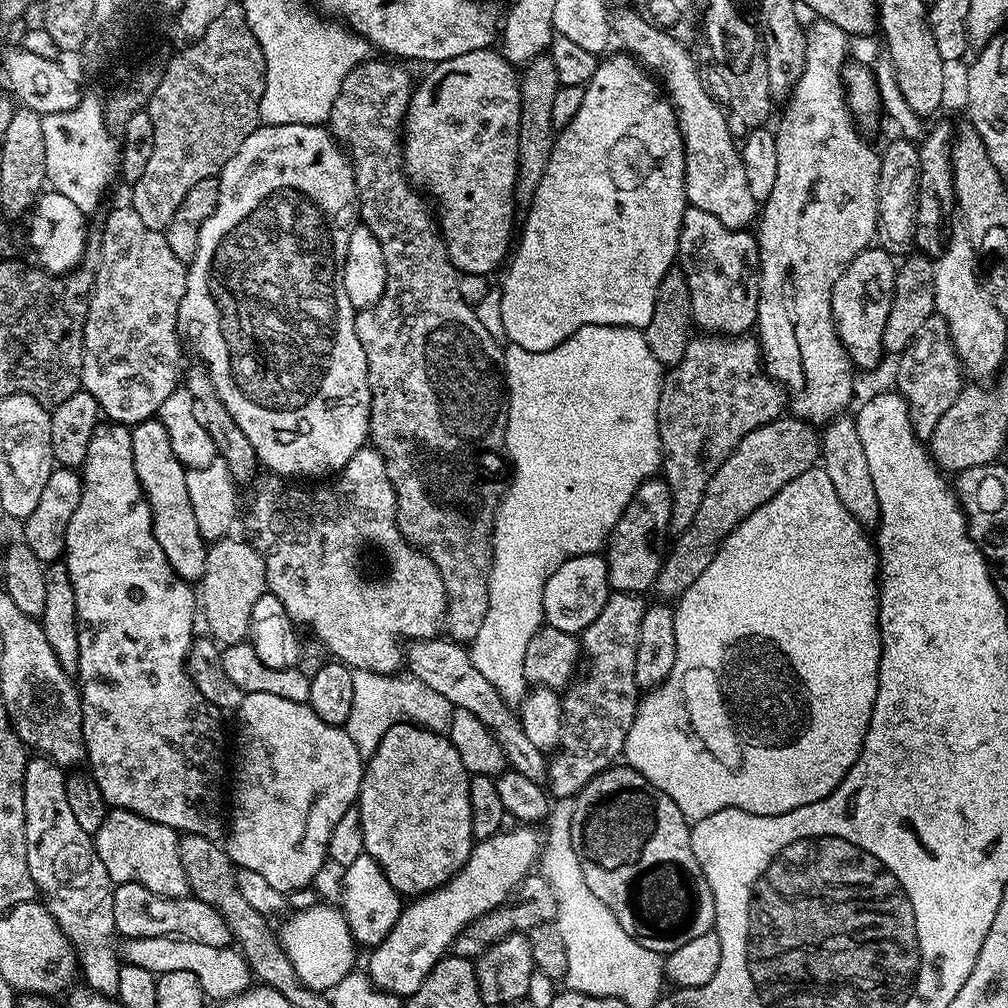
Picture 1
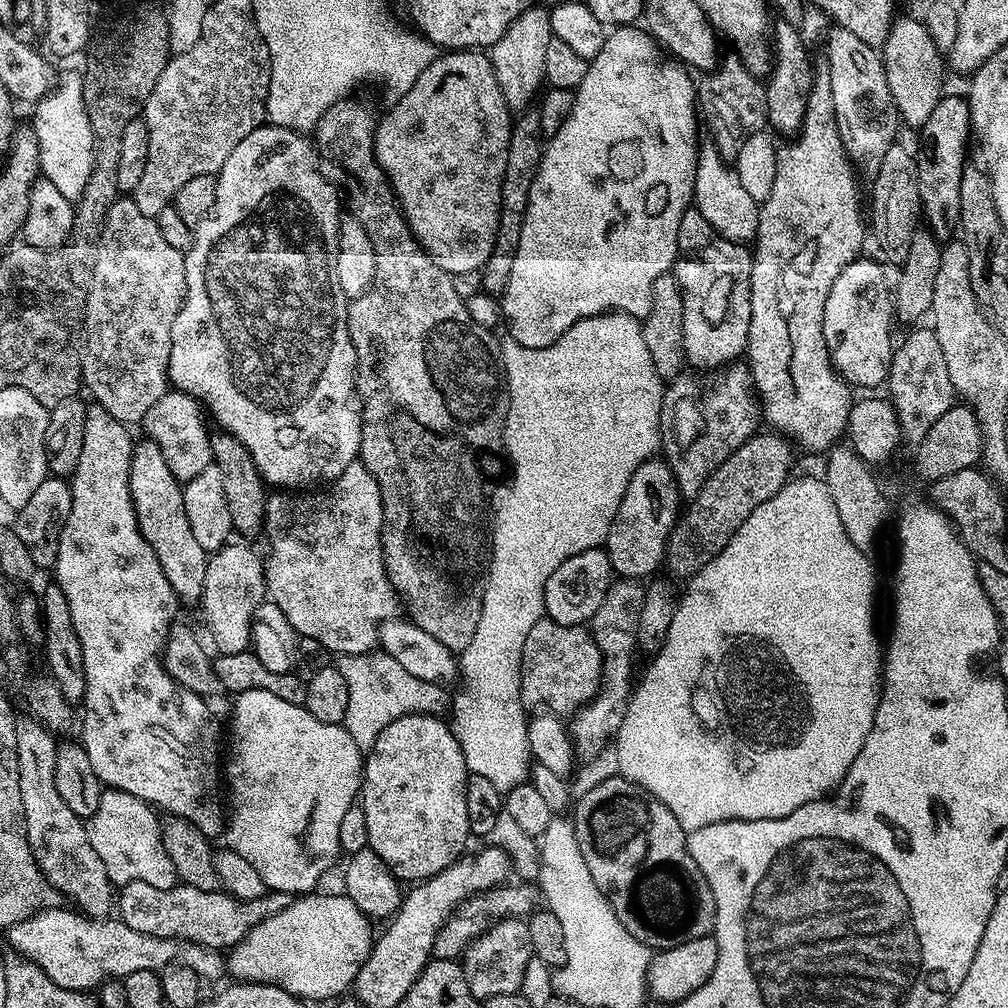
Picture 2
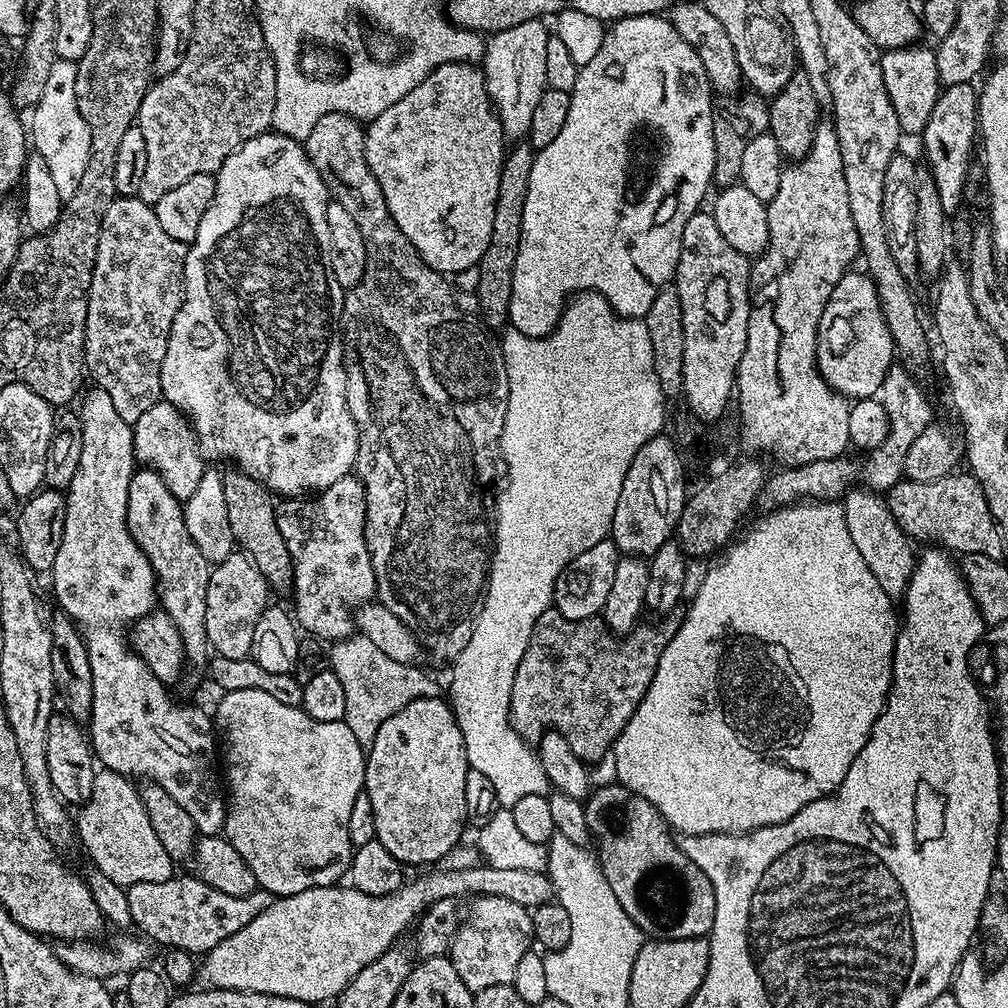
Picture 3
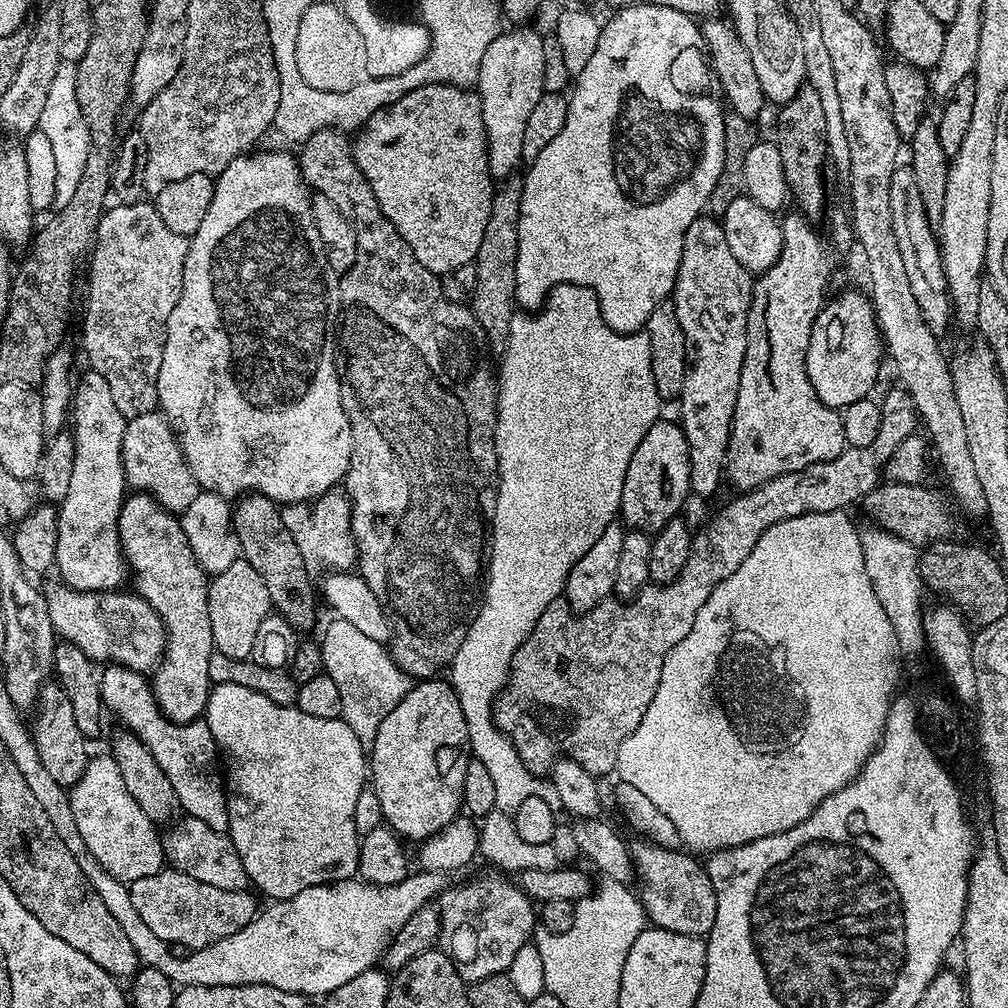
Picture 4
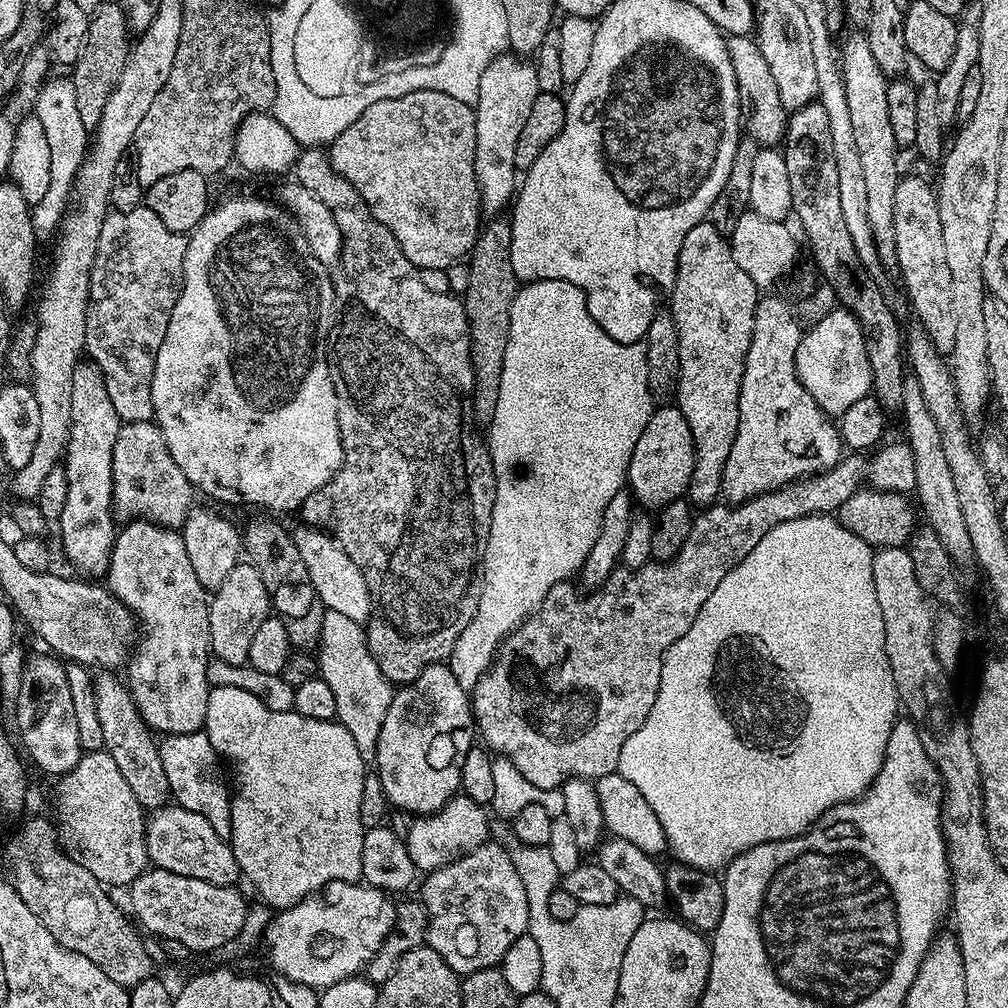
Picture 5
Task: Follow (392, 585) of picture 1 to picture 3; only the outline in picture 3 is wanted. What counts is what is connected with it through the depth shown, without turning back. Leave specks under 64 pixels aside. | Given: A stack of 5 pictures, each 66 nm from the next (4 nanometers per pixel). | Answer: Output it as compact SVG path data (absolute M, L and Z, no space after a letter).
M349 474L338 478L334 486L309 495L307 498L284 498L276 504L278 530L286 540L286 550L292 559L291 595L296 595L294 619L305 633L325 642L344 640L354 632L354 606L371 601L376 596L374 566L370 562L370 550L364 537L366 522L366 494L362 482Z

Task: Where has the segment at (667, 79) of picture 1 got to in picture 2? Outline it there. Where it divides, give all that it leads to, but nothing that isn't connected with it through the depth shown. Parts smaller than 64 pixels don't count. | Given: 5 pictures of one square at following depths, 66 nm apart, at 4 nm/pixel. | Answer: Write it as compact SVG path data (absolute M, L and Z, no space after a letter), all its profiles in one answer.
M716 146L699 149L696 157L696 181L692 194L695 211L700 212L702 218L706 218L706 222L710 222L718 234L737 242L755 241L760 204L754 198L750 198L750 193L738 180L735 167L726 162Z

